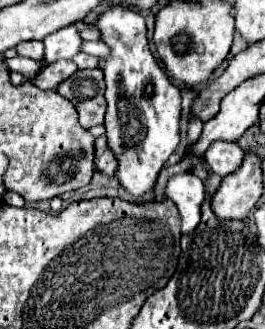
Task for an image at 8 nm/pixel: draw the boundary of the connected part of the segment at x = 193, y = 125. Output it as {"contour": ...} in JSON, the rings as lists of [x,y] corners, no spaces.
{"contour":[[[190,119],[190,123],[188,123],[188,147],[186,149],[190,149],[190,145],[194,145],[200,139],[200,133],[202,133],[202,125],[198,123],[198,119]]]}

